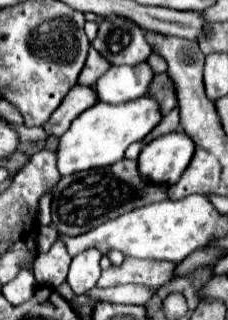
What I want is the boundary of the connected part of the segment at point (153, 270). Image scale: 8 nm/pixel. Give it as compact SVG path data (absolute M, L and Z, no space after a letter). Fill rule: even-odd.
M125 256L121 266L109 266L101 272L97 288L111 288L119 284L141 284L157 292L175 276L175 262L167 260L139 260Z

